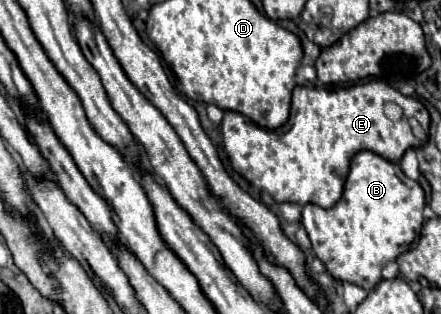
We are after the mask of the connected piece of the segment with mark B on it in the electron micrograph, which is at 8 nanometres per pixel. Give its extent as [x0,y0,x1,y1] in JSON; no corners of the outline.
[301,150,425,290]

